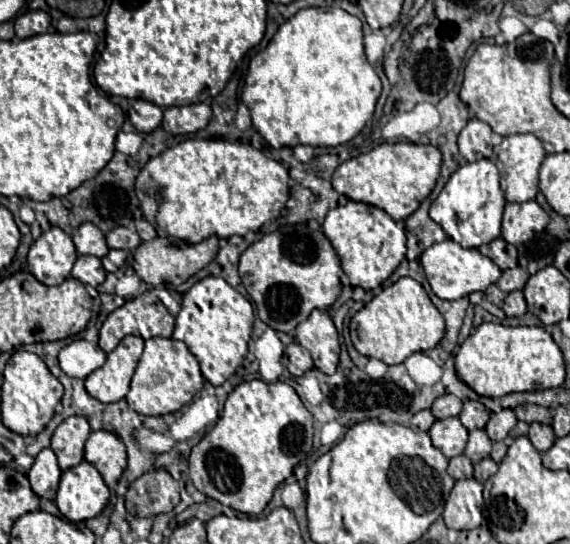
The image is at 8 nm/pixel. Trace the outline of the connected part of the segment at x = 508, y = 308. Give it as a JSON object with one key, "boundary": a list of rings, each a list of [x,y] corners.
{"boundary":[[[511,291],[511,293],[505,297],[503,311],[507,313],[507,317],[519,317],[519,315],[525,315],[527,303],[525,303],[523,293],[521,293],[521,291]]]}

